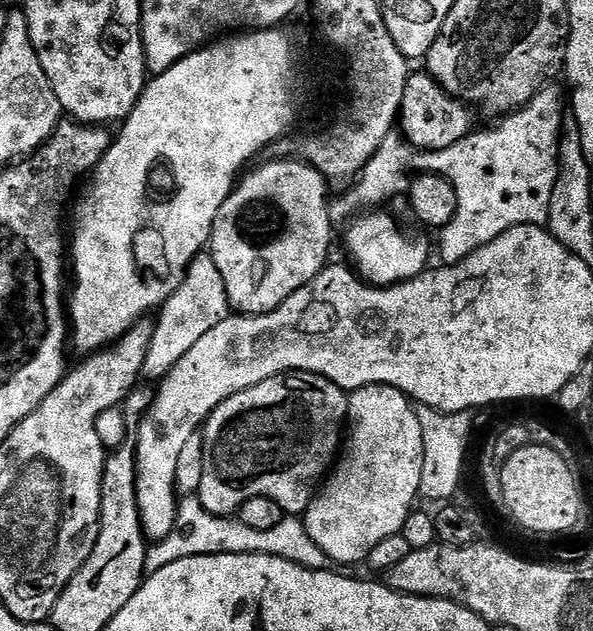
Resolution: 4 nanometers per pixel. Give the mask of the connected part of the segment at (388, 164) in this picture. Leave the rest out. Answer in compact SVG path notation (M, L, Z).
M552 82L544 86L530 100L527 106L503 117L494 128L482 132L475 131L468 134L461 142L440 151L426 151L415 149L401 133L393 132L388 135L382 146L375 152L374 158L367 163L357 177L356 183L351 185L339 199L333 197L329 201L331 222L340 226L353 219L358 213L384 206L384 203L400 196L407 195L413 173L423 174L432 172L446 178L455 188L458 198L458 210L451 221L439 231L438 252L443 265L457 265L476 249L488 245L494 238L500 237L506 230L538 225L547 225L551 195L557 185L560 173L560 138L564 126L564 115L568 111L566 92Z

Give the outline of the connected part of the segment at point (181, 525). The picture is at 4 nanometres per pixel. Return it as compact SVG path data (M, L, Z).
M199 495L185 496L180 500L180 518L176 528L164 540L155 541L149 547L144 559L145 573L151 574L162 570L162 566L170 566L170 562L178 562L182 558L195 556L221 556L222 554L254 554L255 556L277 556L283 560L294 562L303 568L319 572L337 572L339 576L348 576L351 580L361 579L361 569L354 564L337 564L310 538L303 519L285 515L278 526L271 530L254 530L246 526L239 518L215 516L202 506Z

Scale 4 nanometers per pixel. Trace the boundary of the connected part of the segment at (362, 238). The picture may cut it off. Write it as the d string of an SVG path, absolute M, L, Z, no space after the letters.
M384 210L369 211L353 219L351 226L352 229L348 232L348 252L356 263L355 271L369 285L401 284L404 280L413 280L429 267L427 238L403 232L399 222L394 217L387 216Z

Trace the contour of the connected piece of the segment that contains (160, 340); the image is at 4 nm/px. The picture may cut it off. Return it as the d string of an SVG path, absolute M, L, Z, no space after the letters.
M203 252L192 261L179 290L160 310L160 320L157 319L156 330L151 338L151 348L147 351L143 377L153 382L162 380L191 347L196 345L214 326L224 321L229 314L230 305L222 274L219 273L211 255Z

